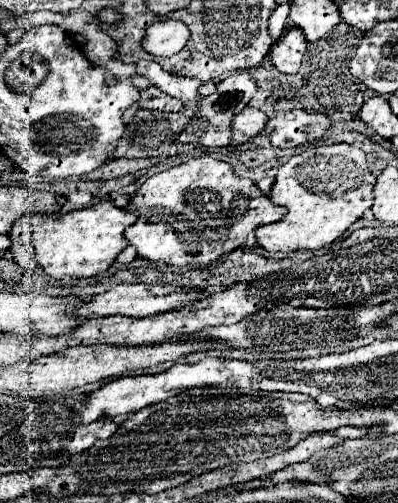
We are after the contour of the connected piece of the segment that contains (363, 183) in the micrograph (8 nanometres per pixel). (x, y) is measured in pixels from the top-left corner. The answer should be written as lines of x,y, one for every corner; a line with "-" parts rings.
309,149
291,157
285,165
279,167
269,193
269,201
275,205
285,205
289,211
285,219
257,227
255,237
265,251
289,253
297,249
321,249
341,237
349,229
349,225
353,225
371,207
375,185
375,175
371,171
361,171
361,175
357,175
357,187
325,195
325,191
313,191
313,187
309,187
309,183
317,183
317,179
309,179
309,167
313,167
313,159
309,159

